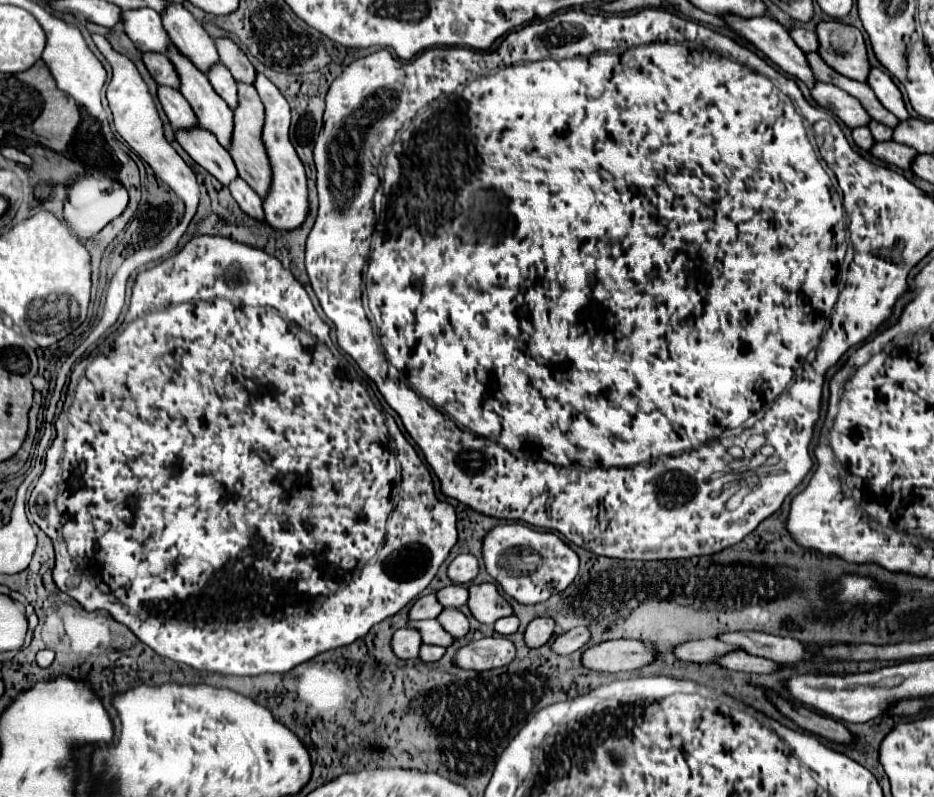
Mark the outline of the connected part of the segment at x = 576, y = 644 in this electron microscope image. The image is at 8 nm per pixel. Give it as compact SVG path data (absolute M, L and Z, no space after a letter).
M573 628L565 634L559 634L553 642L551 642L551 650L557 654L571 654L575 650L581 650L589 640L589 632L585 632L585 628Z

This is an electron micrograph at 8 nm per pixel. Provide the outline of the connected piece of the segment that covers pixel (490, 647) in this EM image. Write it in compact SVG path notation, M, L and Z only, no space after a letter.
M491 636L461 646L459 652L455 654L455 664L463 670L483 672L509 664L513 656L515 656L515 646L511 640L503 636Z

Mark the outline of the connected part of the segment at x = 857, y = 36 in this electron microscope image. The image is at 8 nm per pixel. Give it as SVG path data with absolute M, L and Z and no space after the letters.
M837 20L819 22L815 32L819 38L819 56L835 72L851 80L865 82L865 76L869 72L869 60L861 32L855 26Z

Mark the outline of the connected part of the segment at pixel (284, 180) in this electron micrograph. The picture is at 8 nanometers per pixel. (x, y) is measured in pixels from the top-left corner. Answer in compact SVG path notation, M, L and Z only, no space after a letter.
M257 72L255 82L253 82L255 90L259 92L259 98L265 106L265 124L263 124L263 144L269 156L269 164L273 170L271 176L271 186L267 196L263 198L263 210L265 210L265 220L279 228L279 230L293 230L297 226L303 224L305 216L307 216L307 176L305 176L305 168L289 140L289 120L291 120L291 112L289 112L289 104L283 98L283 94L279 92L279 88L261 72Z

